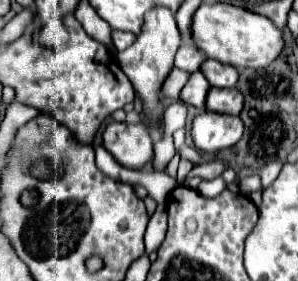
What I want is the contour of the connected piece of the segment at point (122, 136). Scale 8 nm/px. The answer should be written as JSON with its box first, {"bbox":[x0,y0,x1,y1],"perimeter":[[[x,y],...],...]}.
{"bbox":[104,122,154,170],"perimeter":[[[112,122],[104,130],[104,148],[126,168],[140,170],[154,156],[154,142],[146,124]]]}

